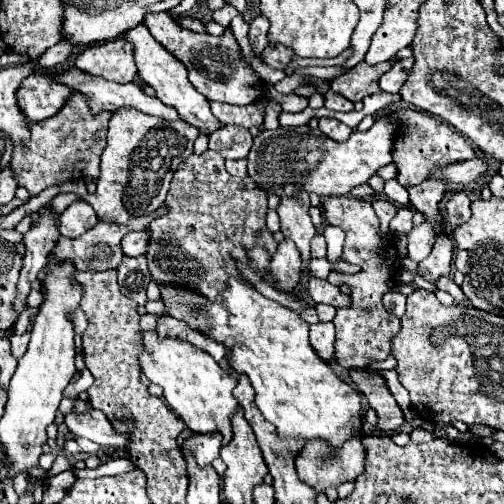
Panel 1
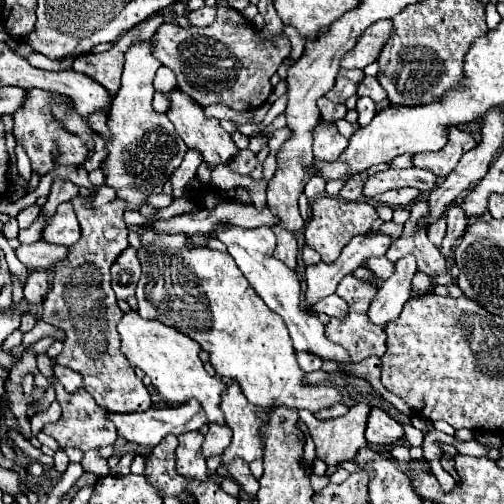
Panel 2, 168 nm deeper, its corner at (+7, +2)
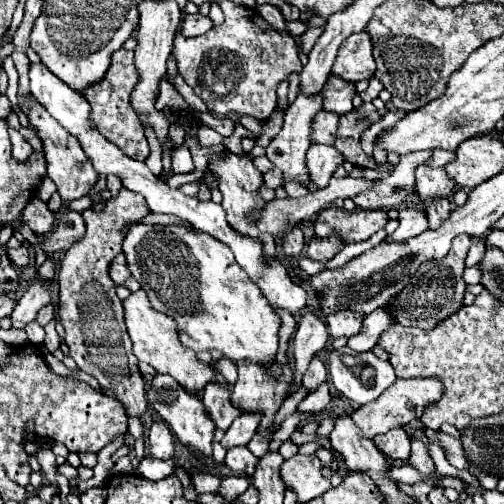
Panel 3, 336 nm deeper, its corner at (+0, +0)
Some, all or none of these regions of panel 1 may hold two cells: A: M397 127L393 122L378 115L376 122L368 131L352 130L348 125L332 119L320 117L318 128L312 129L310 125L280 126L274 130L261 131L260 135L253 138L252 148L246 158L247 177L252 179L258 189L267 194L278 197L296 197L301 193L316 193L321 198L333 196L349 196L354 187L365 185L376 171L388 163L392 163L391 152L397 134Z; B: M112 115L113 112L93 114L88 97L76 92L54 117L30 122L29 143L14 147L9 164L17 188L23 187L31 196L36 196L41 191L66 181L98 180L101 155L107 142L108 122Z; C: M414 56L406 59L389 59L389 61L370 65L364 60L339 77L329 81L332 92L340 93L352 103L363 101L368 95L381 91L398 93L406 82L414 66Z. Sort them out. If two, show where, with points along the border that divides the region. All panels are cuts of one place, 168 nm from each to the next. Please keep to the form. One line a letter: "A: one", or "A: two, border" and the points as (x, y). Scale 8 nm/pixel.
A: two, border (317, 128), (336, 141), (345, 140), (353, 130)
B: one
C: two, border (396, 63), (377, 80), (376, 82), (381, 90)

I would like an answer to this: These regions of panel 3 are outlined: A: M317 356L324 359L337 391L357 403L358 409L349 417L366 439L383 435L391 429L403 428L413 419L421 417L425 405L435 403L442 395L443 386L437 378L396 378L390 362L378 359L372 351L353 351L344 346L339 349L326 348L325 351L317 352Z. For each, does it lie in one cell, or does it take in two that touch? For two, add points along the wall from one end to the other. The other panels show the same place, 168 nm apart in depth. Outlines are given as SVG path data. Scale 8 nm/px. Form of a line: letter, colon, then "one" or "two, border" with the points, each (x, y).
A: two, border (397, 378), (374, 400), (358, 406)

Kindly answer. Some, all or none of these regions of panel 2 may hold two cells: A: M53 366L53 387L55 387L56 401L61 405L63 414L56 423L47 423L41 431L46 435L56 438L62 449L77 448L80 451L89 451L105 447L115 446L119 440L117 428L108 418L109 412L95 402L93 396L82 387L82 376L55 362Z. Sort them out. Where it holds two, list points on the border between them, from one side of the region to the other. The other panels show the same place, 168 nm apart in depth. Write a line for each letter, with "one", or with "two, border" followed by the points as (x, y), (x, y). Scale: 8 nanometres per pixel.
A: two, border (55, 378), (70, 392), (81, 386)

